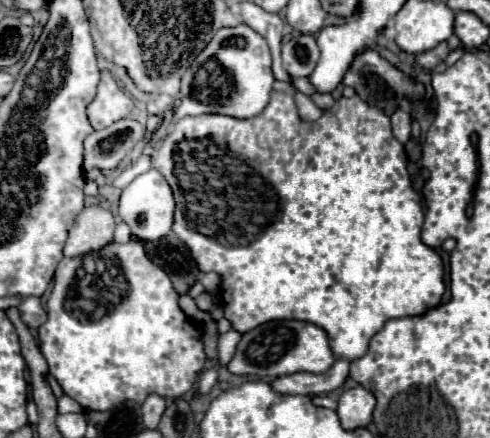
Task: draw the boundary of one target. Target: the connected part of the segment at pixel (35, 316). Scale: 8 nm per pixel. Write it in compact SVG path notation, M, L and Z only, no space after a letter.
M36 296L26 298L18 306L18 310L20 310L20 316L22 316L22 320L26 322L28 328L40 328L46 322L46 310L42 306L42 300L36 298Z

